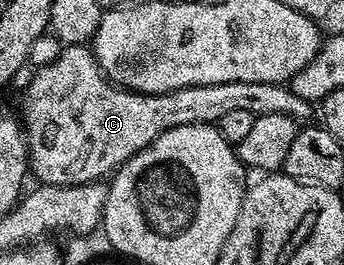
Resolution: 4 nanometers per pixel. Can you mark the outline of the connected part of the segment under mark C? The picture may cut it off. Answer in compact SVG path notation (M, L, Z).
M86 45L63 46L60 51L52 62L45 63L28 80L27 91L23 94L21 125L27 140L29 170L45 186L80 186L86 182L106 179L133 155L141 152L141 148L153 144L153 140L157 140L157 136L169 128L181 128L185 124L198 122L218 124L221 116L226 116L228 112L253 112L256 118L289 116L304 120L313 110L312 103L297 96L290 85L282 82L233 80L229 84L186 86L164 94L138 94L136 90L124 90L109 81L99 69L94 53Z

